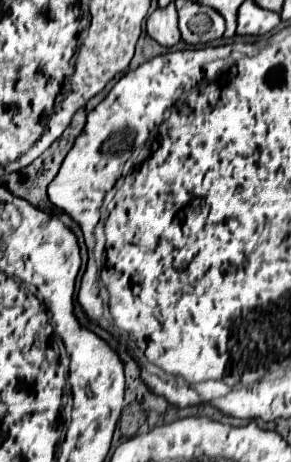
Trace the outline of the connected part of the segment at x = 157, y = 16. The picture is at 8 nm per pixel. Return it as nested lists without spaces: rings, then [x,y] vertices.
[[[174,1],[164,7],[164,9],[156,9],[148,21],[146,21],[146,31],[148,35],[158,41],[164,47],[172,47],[180,41],[180,31],[178,31],[178,15],[176,15],[176,7]]]

